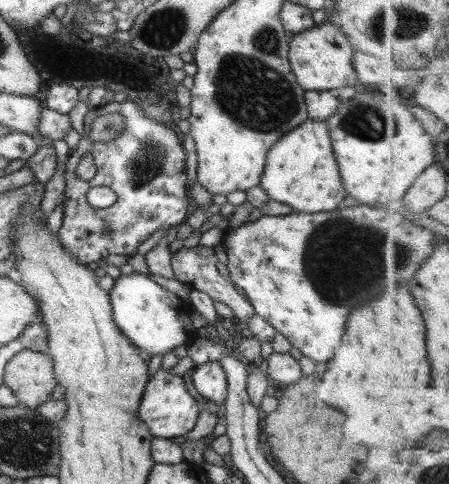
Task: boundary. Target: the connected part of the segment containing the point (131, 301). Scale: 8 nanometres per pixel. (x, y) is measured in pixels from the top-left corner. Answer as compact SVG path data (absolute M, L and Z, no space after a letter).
M132 271L130 275L120 274L108 291L108 302L112 306L112 320L120 332L131 345L151 356L164 357L180 344L188 344L194 336L194 329L190 324L190 304L164 290L148 275L136 271Z

